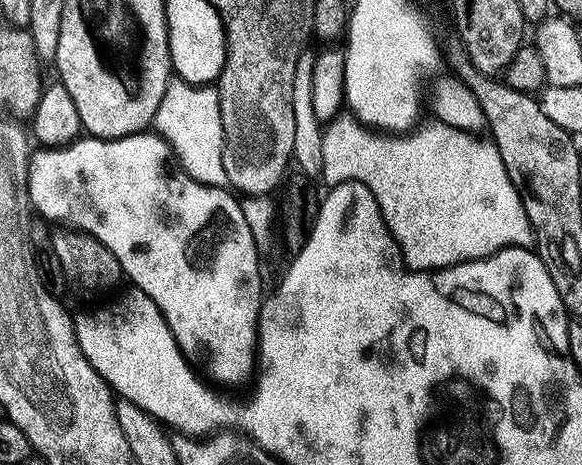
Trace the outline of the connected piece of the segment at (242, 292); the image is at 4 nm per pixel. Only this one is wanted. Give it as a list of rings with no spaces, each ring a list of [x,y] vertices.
[[[144,132],[142,134],[130,134],[124,138],[96,138],[94,136],[80,136],[75,139],[74,142],[66,146],[52,146],[50,148],[39,148],[30,155],[30,162],[28,164],[28,195],[31,197],[31,205],[33,207],[34,213],[38,217],[46,220],[48,223],[54,224],[54,222],[59,222],[55,224],[66,224],[68,227],[74,228],[76,230],[82,230],[84,234],[91,234],[100,242],[105,244],[105,248],[109,248],[109,252],[113,252],[113,256],[117,256],[117,260],[121,264],[124,275],[129,279],[131,278],[130,285],[136,290],[145,292],[145,296],[149,296],[157,304],[157,308],[163,314],[163,319],[169,324],[169,328],[173,332],[175,337],[175,343],[179,345],[179,351],[187,357],[187,361],[194,364],[196,367],[202,368],[204,366],[207,369],[206,377],[210,379],[212,383],[218,384],[223,388],[231,388],[227,386],[239,386],[243,381],[250,379],[252,377],[253,371],[257,366],[257,335],[259,333],[259,308],[263,304],[263,299],[265,297],[265,289],[263,290],[263,278],[259,275],[259,261],[261,261],[261,255],[259,254],[257,248],[254,246],[253,236],[250,235],[249,227],[245,222],[245,217],[243,217],[241,208],[239,207],[240,199],[236,197],[230,189],[224,188],[222,186],[206,186],[201,184],[197,180],[193,180],[193,176],[189,176],[183,171],[182,166],[179,165],[176,157],[171,152],[171,145],[160,138],[158,133],[155,132]]]

